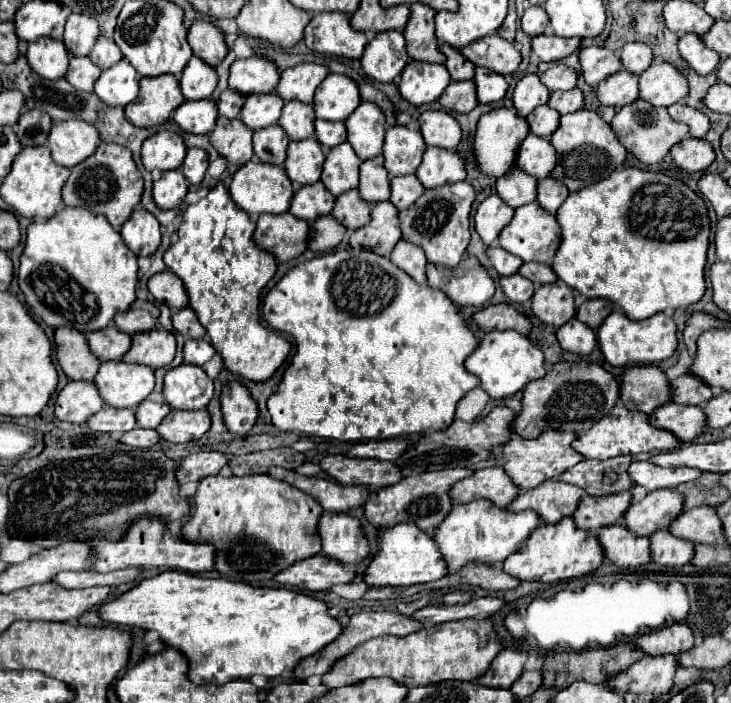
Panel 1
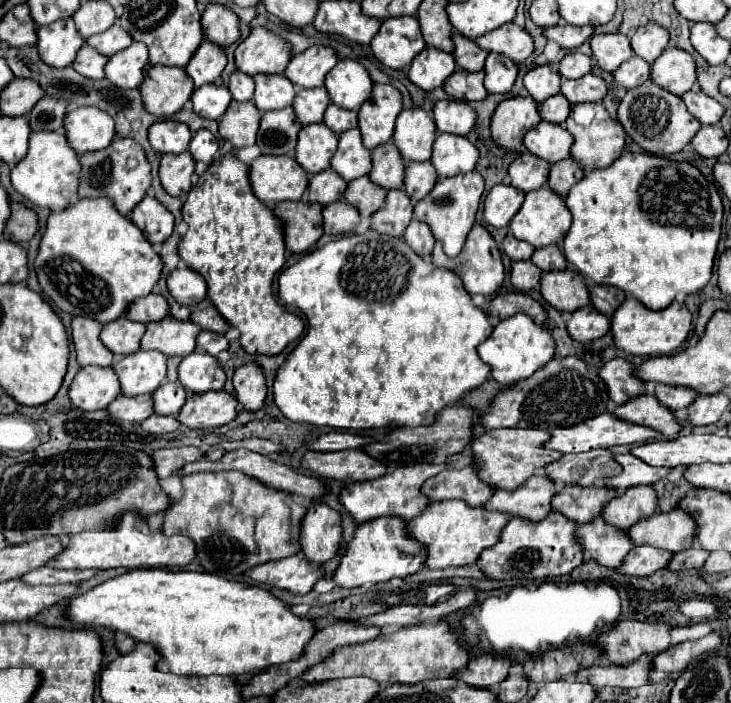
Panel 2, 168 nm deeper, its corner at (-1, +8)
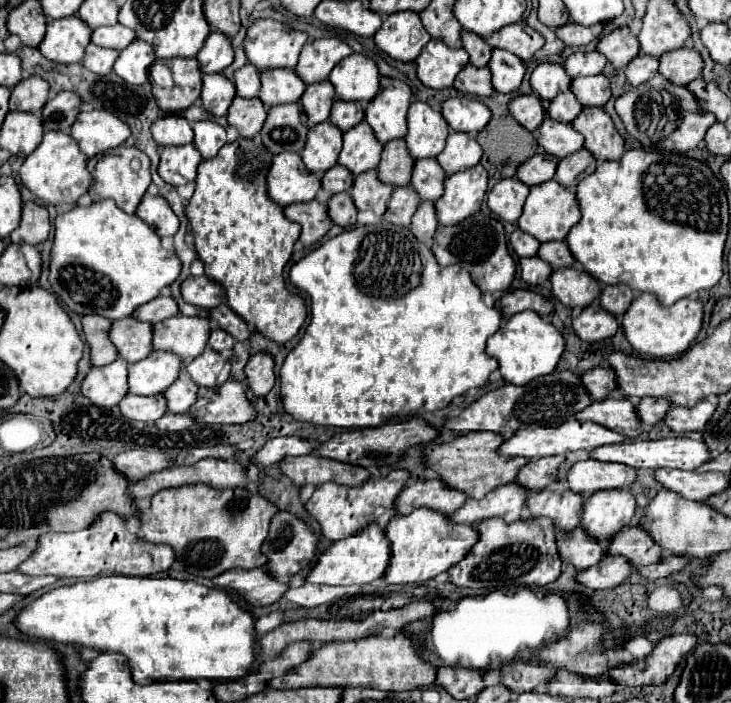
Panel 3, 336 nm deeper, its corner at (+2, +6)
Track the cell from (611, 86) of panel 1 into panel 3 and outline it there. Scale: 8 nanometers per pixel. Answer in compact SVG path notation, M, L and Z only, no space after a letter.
M637 55L637 57L631 59L629 65L625 67L627 85L629 85L629 87L639 87L641 83L653 79L653 77L657 75L657 67L659 67L659 59L657 59L657 57Z

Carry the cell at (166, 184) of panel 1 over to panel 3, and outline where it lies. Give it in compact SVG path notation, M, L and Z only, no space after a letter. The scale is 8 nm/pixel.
M191 143L185 147L165 147L159 161L159 175L173 187L191 183L195 179L199 161L201 155Z

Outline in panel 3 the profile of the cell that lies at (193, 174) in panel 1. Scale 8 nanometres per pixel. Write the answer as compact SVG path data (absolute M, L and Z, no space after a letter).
M199 121L199 123L193 125L193 131L195 131L193 145L195 145L195 149L201 153L203 159L215 157L217 151L227 143L225 129L223 129L221 125L217 125L217 123Z

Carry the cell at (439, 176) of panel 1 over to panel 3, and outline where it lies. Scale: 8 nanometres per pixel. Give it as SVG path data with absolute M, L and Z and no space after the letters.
M449 131L445 149L437 155L437 161L443 167L445 175L449 177L453 173L467 171L467 169L475 167L479 163L481 155L483 155L483 151L473 135Z

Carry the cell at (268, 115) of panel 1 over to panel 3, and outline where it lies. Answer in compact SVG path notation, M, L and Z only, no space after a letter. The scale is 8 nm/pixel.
M293 69L261 71L261 91L257 97L265 103L265 107L295 103L299 101L303 91L305 91L305 83L297 79Z

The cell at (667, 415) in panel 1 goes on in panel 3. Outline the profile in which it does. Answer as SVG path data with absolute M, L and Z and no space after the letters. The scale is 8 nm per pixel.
M627 397L597 401L593 403L593 407L581 411L581 415L575 415L575 419L593 421L603 427L609 427L611 431L621 431L621 435L629 439L637 439L643 433L635 405Z

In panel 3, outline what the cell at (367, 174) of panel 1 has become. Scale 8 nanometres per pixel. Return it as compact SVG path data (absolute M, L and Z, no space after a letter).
M393 139L383 145L381 163L377 167L379 181L391 187L403 187L411 181L413 159L405 147L405 139Z

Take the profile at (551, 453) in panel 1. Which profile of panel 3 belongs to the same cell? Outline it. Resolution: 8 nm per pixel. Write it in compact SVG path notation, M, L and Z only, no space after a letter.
M475 431L461 435L453 439L451 443L443 445L427 445L427 467L435 469L439 477L445 481L447 487L465 491L473 499L483 499L487 493L497 489L499 485L513 483L517 479L519 469L529 463L529 459L523 457L505 457L499 453L501 443L505 441L503 435L499 433L489 433L489 431Z

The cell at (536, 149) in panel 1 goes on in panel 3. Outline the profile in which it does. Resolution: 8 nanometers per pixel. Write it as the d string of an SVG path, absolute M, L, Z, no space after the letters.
M545 117L539 127L537 143L545 149L545 153L553 155L555 159L563 159L583 147L583 137L571 125Z

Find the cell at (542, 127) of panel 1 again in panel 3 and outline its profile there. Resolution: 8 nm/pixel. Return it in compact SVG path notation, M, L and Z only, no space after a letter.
M565 91L561 95L557 95L551 105L549 105L549 115L555 119L555 121L561 121L561 123L571 123L579 113L581 113L583 105L577 103L575 95L571 91Z

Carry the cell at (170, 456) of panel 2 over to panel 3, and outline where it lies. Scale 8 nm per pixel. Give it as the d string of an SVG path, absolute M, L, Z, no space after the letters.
M135 447L125 453L119 453L113 459L113 465L125 473L129 479L145 479L151 473L173 467L173 459L161 452L158 447Z

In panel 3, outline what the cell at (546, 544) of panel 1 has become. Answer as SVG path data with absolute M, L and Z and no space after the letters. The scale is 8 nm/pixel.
M529 517L517 523L505 523L503 519L487 519L477 525L481 539L469 555L449 569L451 583L471 589L517 589L521 585L547 585L561 575L561 557L555 543L555 527L551 519Z

